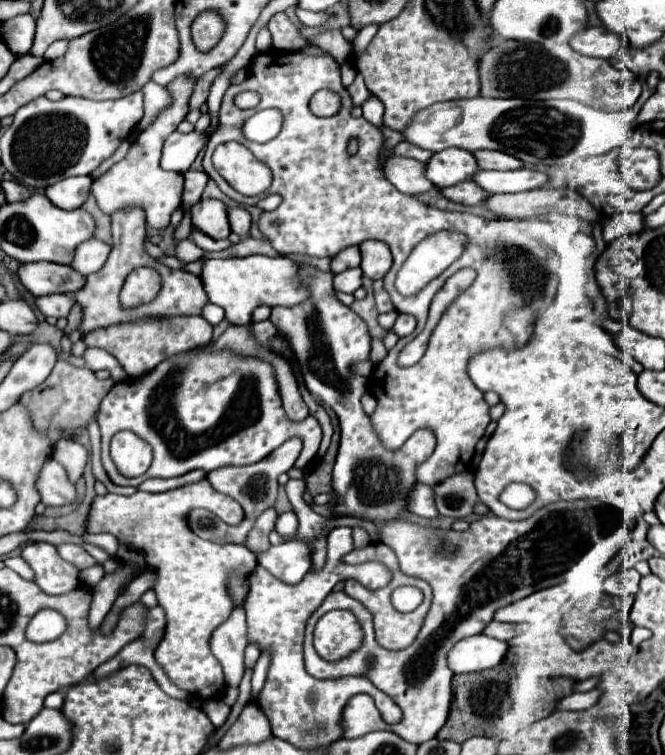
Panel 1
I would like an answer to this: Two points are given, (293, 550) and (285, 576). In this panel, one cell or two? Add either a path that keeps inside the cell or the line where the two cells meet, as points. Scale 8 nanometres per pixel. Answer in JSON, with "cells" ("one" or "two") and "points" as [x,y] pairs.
{"cells":"one","points":[[290,572]]}

